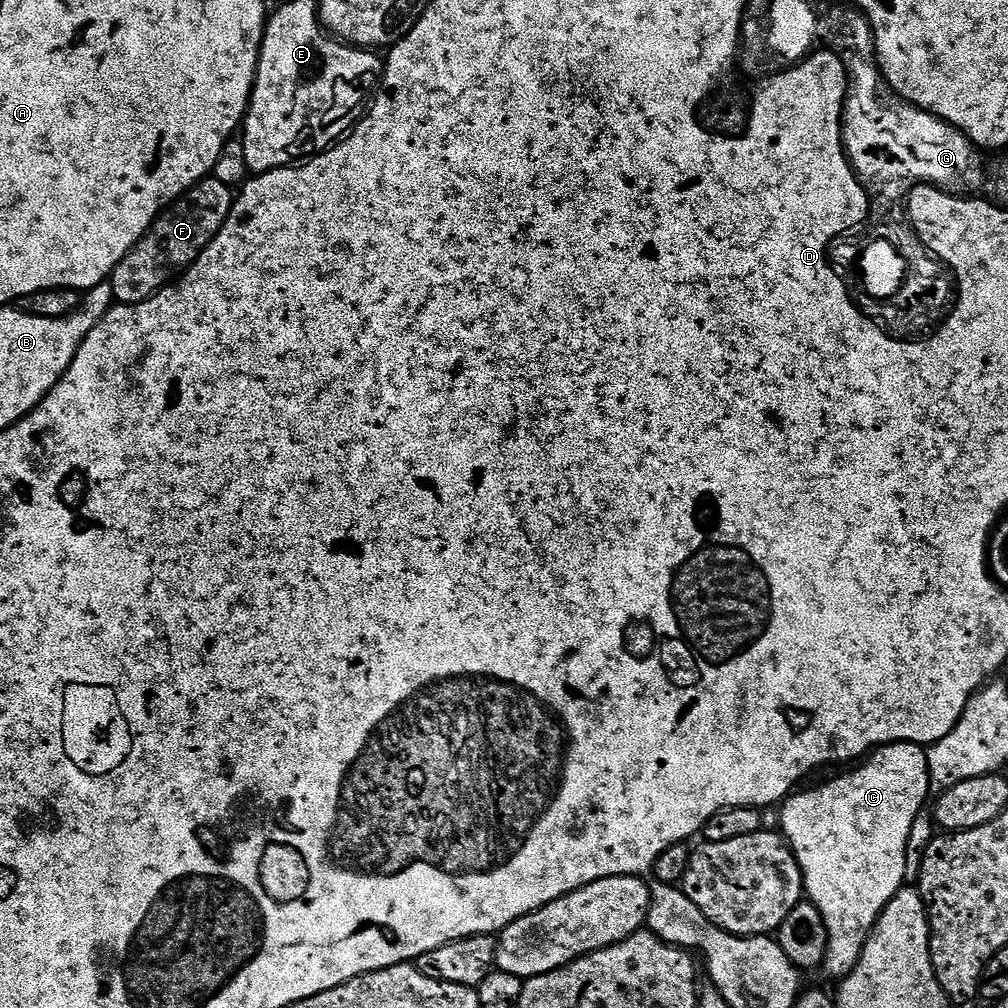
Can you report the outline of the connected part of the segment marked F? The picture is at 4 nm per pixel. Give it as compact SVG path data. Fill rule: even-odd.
M205 178L198 181L184 195L172 201L157 216L156 221L148 227L144 237L128 251L126 258L122 258L122 262L118 262L118 266L110 277L112 299L116 304L137 304L140 300L149 300L154 293L165 287L177 273L187 268L200 255L200 251L215 238L218 230L224 225L224 219L230 214L234 192L231 192L222 181L212 179Z

